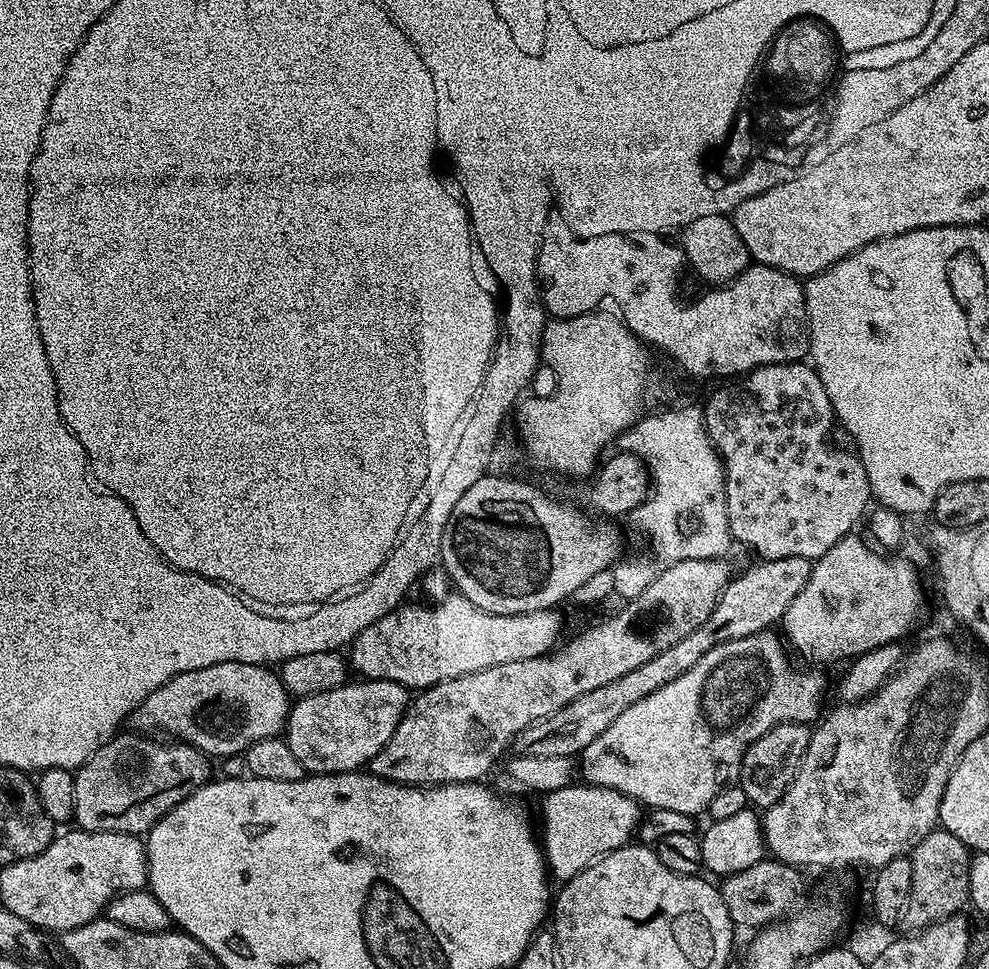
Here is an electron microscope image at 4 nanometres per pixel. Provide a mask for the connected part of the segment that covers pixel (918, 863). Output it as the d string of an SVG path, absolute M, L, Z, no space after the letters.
M937 830L926 834L910 854L912 877L910 878L910 898L902 914L900 924L908 930L929 928L940 920L957 915L968 899L968 861L970 849L954 834Z

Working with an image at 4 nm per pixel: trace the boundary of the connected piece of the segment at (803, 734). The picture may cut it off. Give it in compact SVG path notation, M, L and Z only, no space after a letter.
M779 724L766 730L762 738L758 738L748 747L742 758L738 783L742 790L746 790L749 805L767 810L771 804L778 802L778 798L782 798L782 794L786 794L790 782L794 782L798 774L802 754L806 754L806 746L811 737L812 728L809 725Z

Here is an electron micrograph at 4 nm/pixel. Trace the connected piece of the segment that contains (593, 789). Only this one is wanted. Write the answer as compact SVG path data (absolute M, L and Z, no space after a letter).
M573 782L562 790L543 793L538 836L544 849L544 863L553 881L573 880L601 856L623 848L635 837L642 819L641 805L626 794L596 784Z

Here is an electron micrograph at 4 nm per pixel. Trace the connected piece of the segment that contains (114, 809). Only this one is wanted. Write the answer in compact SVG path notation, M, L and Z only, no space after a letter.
M117 734L108 740L97 752L75 769L74 775L74 824L86 832L131 832L146 834L174 806L178 806L194 790L209 783L209 757L183 742L163 744L160 738L149 738L144 734L124 736Z

